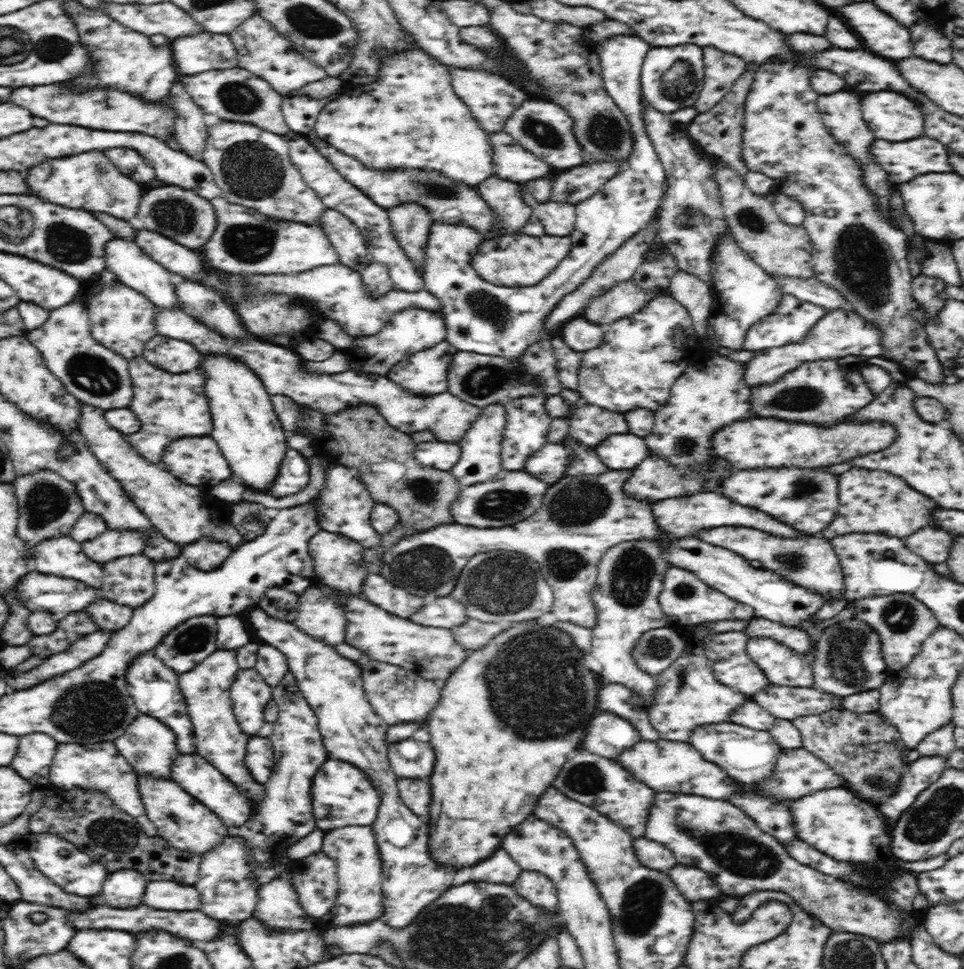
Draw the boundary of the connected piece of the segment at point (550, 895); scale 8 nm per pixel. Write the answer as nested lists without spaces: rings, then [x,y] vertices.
[[[521,871],[520,878],[513,882],[516,893],[536,907],[542,907],[550,914],[558,912],[558,893],[554,883],[536,871]]]

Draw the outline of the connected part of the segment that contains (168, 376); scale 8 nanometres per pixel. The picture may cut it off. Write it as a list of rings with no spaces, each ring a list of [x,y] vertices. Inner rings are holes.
[[[140,356],[129,361],[129,374],[134,389],[129,410],[140,419],[142,428],[138,432],[125,435],[125,439],[144,460],[164,469],[162,454],[171,442],[184,437],[203,437],[211,434],[213,419],[204,394],[207,376],[201,368],[175,374],[146,363],[143,356]]]

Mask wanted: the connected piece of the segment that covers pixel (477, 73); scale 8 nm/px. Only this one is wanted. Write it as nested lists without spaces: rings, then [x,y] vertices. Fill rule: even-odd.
[[[450,67],[449,70],[454,92],[467,104],[472,116],[487,133],[504,131],[504,124],[508,122],[512,112],[533,97],[529,92],[499,74],[469,68]]]

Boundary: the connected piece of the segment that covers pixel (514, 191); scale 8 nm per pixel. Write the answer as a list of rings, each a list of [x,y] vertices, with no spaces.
[[[492,176],[476,187],[479,195],[490,205],[495,214],[495,234],[506,235],[522,232],[532,216],[532,208],[522,199],[521,183]]]

